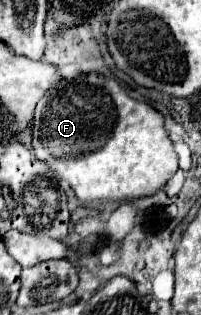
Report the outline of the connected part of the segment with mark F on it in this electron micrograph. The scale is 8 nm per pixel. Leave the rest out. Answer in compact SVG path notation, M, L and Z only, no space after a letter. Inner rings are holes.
M101 74L79 76L59 88L51 88L37 102L33 116L33 152L47 162L61 180L67 180L81 202L135 200L155 194L179 170L177 154L163 124L163 114L145 102L137 102L113 78Z

